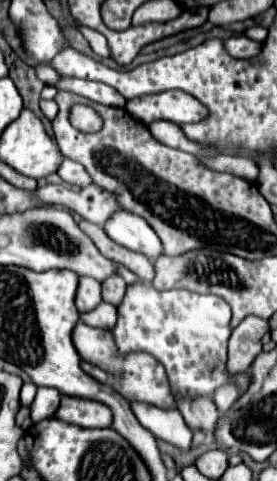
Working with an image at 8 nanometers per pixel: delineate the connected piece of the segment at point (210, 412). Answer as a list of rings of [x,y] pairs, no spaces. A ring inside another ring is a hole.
[[[212,398],[198,400],[176,400],[176,408],[182,412],[186,424],[192,430],[202,430],[206,434],[214,434],[218,426],[220,412],[216,410]]]

